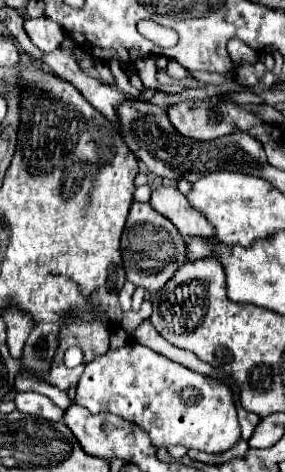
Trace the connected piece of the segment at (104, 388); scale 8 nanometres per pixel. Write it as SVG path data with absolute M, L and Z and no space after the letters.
M127 343L87 363L77 383L75 403L91 413L107 411L137 423L151 435L155 447L183 445L221 453L241 437L233 395L223 383L215 383L139 343Z

